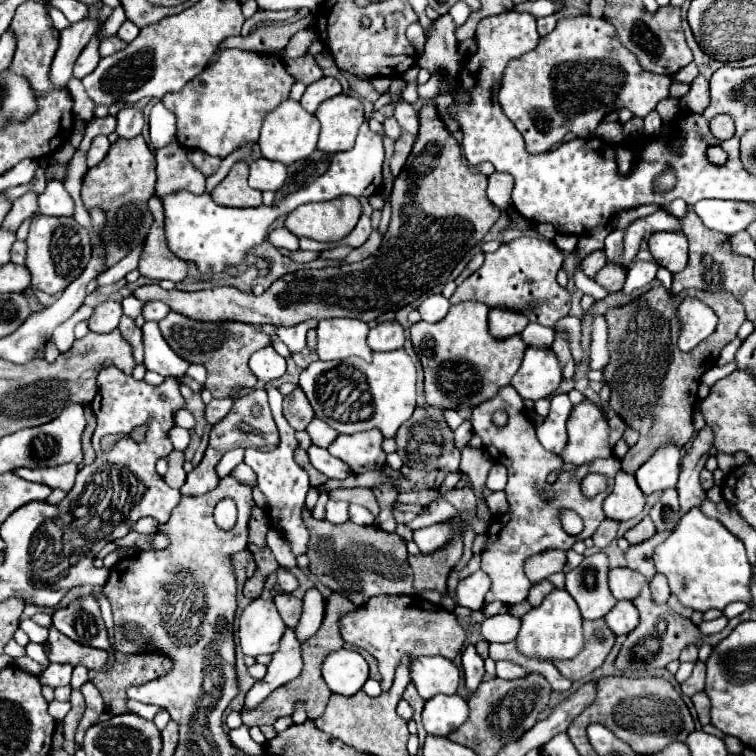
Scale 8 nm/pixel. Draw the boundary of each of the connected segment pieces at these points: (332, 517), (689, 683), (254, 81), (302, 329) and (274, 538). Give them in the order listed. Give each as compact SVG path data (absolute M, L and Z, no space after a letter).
M329 500L325 506L325 520L331 524L343 524L349 520L347 514L349 502L341 502L341 500Z
M697 660L691 676L681 684L681 690L683 690L683 694L693 696L693 694L701 692L703 688L705 688L705 664Z
M223 50L217 62L205 68L179 92L167 94L161 102L177 116L177 140L185 148L199 148L211 156L227 158L237 148L259 140L259 128L267 112L289 98L295 80L289 76L277 54L247 50Z
M311 319L303 322L303 324L299 324L299 326L293 326L293 328L277 326L277 336L291 352L299 352L299 350L305 348L305 334L307 334L307 330L316 329L318 324L319 322Z
M270 528L266 535L268 547L273 552L279 566L293 568L297 566L297 561L289 548L287 541L276 530Z

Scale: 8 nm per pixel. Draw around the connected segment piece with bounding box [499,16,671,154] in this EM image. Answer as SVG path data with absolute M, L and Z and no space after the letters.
M579 16L579 18L565 18L559 20L555 30L543 36L535 50L525 52L519 60L511 60L507 72L503 74L501 88L499 88L499 106L503 114L515 124L525 140L525 148L531 154L547 152L557 146L567 132L573 132L577 138L593 138L595 128L599 122L613 110L627 108L635 116L645 118L655 106L669 98L669 76L659 76L653 72L645 72L637 58L619 44L617 30L605 18L593 16Z

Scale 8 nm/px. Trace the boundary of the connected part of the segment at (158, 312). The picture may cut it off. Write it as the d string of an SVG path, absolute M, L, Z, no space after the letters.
M147 302L143 308L145 320L155 320L155 322L163 320L169 312L171 312L171 308L165 302Z

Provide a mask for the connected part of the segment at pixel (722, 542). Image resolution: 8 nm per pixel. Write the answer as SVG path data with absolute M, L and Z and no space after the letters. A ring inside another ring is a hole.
M691 508L679 520L675 532L655 548L653 560L657 572L667 578L671 594L677 596L679 602L687 608L707 612L709 608L723 610L729 602L735 600L751 600L751 564L747 560L743 542L715 518L705 516L699 508Z

